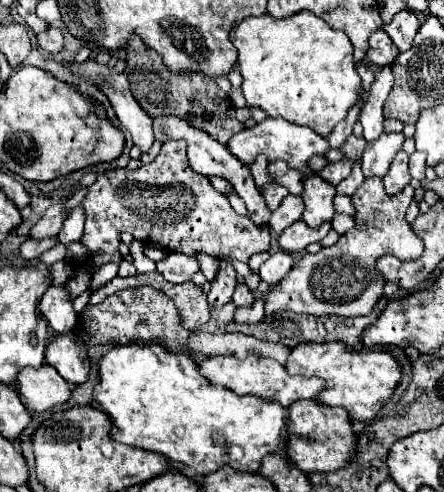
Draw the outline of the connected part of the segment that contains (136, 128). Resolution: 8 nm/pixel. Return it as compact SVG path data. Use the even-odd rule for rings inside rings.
M87 60L79 66L71 64L71 68L75 72L79 72L85 80L91 80L93 84L97 84L107 94L119 122L131 132L135 146L139 146L141 152L147 152L155 140L153 138L153 120L135 102L131 90L129 90L127 78L123 74L121 76L115 74L113 68L107 68L103 64L91 62L91 60Z

